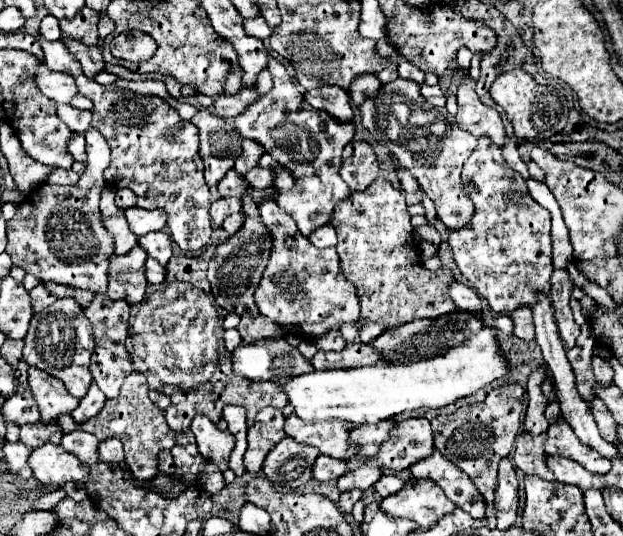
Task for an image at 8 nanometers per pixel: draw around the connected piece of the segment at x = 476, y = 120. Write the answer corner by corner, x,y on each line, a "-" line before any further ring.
468,73
462,75
456,97
458,97
458,113
456,113
458,127
470,131
474,137
486,135
498,147
502,147
506,137
502,117
496,109
480,101
480,97
476,95
476,81

